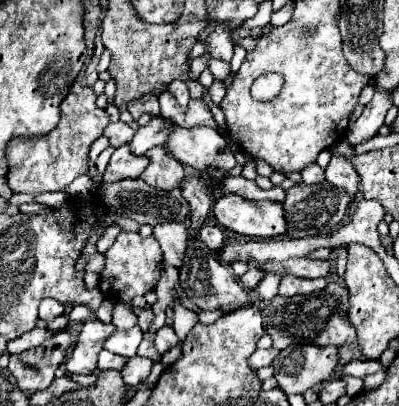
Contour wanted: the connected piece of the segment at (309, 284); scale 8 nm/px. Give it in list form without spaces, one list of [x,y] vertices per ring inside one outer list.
[[[286,274],[280,282],[278,294],[282,296],[296,296],[296,294],[312,294],[312,292],[320,292],[326,288],[326,280],[308,280],[308,278],[298,278],[298,276],[290,276]]]

